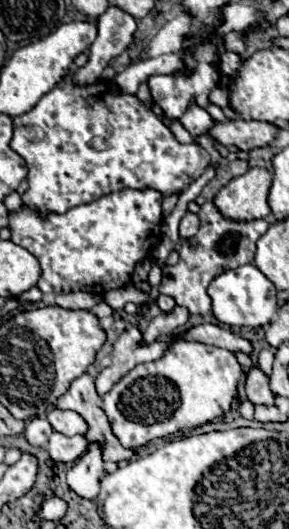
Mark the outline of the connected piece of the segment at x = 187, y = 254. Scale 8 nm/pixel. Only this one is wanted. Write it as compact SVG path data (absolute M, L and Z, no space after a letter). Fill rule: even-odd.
M204 202L198 212L200 230L180 244L180 262L176 266L162 268L162 282L158 286L160 294L172 296L178 306L186 306L190 314L206 314L212 308L212 300L208 296L208 284L226 272L228 268L238 268L242 264L250 264L256 252L256 240L268 230L266 220L252 222L234 222L224 218L212 202Z

